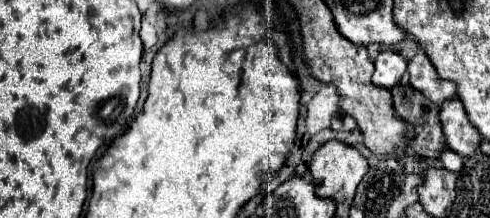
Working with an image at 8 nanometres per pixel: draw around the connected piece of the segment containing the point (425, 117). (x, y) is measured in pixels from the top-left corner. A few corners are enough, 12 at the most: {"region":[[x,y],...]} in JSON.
{"region":[[409,85],[391,93],[417,137],[411,151],[437,159],[447,149],[439,107]]}

